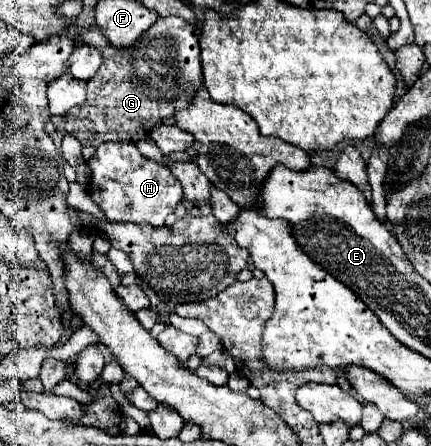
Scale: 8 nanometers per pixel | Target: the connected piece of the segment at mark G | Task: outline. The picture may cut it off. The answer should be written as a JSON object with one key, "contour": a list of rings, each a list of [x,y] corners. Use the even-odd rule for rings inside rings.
{"contour":[[[158,18],[142,38],[130,50],[112,48],[102,36],[98,26],[92,26],[82,34],[82,40],[90,46],[96,46],[104,54],[104,64],[98,68],[94,77],[87,82],[88,98],[84,104],[74,106],[66,114],[66,132],[78,138],[84,146],[98,146],[102,142],[120,140],[120,142],[138,142],[148,136],[154,126],[174,124],[174,112],[186,106],[188,94],[194,86],[202,82],[200,68],[200,48],[198,48],[198,30],[194,24],[184,22],[184,18]]]}

